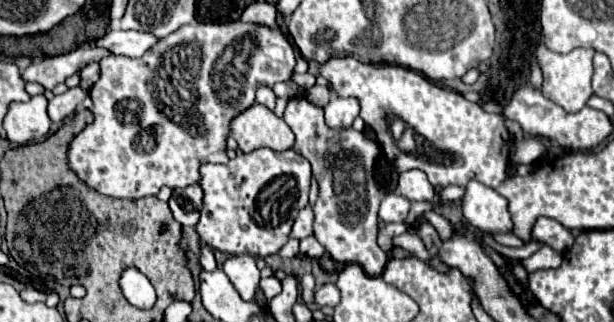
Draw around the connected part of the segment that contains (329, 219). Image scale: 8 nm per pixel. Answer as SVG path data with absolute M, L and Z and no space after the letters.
M303 94L287 102L283 120L295 134L293 150L309 160L313 176L319 182L319 198L313 206L315 212L315 238L337 262L357 262L369 276L379 276L389 256L377 244L377 210L381 190L373 178L373 166L381 154L377 140L353 128L329 128L323 120L323 108L313 106Z

